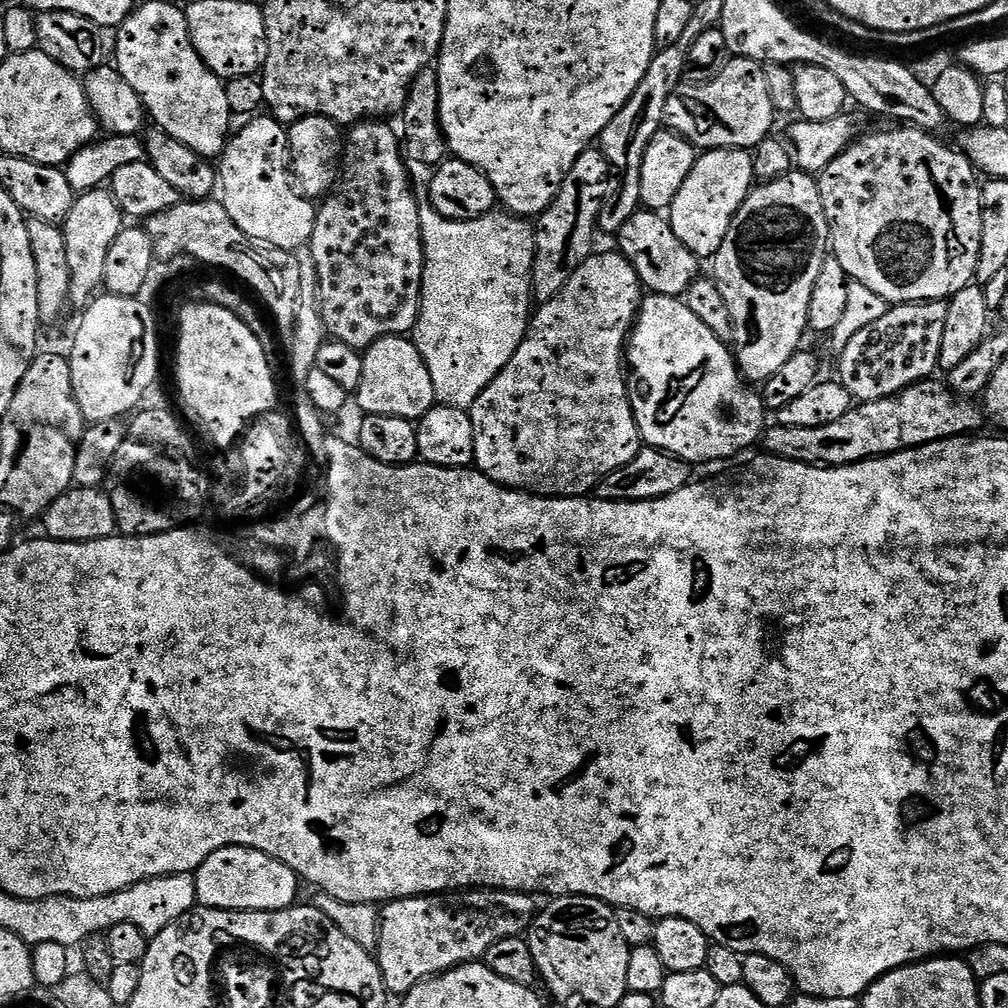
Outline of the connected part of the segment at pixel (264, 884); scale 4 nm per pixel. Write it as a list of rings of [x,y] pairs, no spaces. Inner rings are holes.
[[[219,848],[194,875],[197,901],[205,908],[224,908],[227,912],[277,912],[291,908],[297,903],[296,891],[302,887],[294,869],[253,848]]]

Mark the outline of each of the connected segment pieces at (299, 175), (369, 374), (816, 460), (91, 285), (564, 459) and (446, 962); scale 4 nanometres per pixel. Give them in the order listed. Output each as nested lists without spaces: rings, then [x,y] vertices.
[[[304,116],[287,129],[288,133],[288,179],[290,190],[298,198],[316,202],[323,199],[339,181],[341,160],[346,143],[341,127],[325,116]]]
[[[404,334],[384,336],[367,348],[363,358],[362,380],[354,393],[354,404],[361,408],[361,413],[370,416],[382,414],[419,422],[429,410],[436,407],[438,401],[434,382],[415,339]]]
[[[929,378],[923,383],[903,389],[894,396],[884,400],[859,403],[846,414],[822,427],[786,427],[781,424],[769,425],[761,435],[760,444],[769,455],[782,457],[784,460],[800,461],[813,466],[844,467],[845,464],[857,464],[863,460],[871,460],[893,454],[901,449],[910,449],[921,444],[930,444],[934,440],[942,440],[949,436],[971,433],[980,424],[981,413],[971,408],[971,403],[961,402],[950,391],[947,383]]]
[[[93,190],[77,195],[76,204],[62,225],[66,238],[66,262],[70,262],[68,299],[71,307],[83,310],[97,295],[106,274],[106,254],[110,246],[114,246],[114,238],[118,238],[125,224],[126,217],[116,205],[111,191]]]
[[[619,250],[593,254],[574,270],[574,274],[564,283],[561,290],[552,300],[543,301],[535,309],[531,317],[528,333],[524,335],[524,341],[518,346],[514,358],[506,362],[506,366],[482,390],[482,394],[473,402],[470,415],[474,426],[474,461],[475,467],[486,478],[490,478],[496,484],[513,490],[523,490],[538,496],[551,496],[559,498],[562,496],[582,496],[587,497],[588,492],[597,487],[601,480],[604,480],[614,470],[630,463],[636,455],[640,453],[642,441],[640,431],[636,425],[636,415],[632,413],[632,399],[628,397],[628,382],[626,379],[626,368],[622,363],[622,353],[626,348],[626,337],[636,319],[637,312],[640,311],[640,301],[642,299],[642,285],[634,266]]]
[[[503,888],[449,890],[427,896],[406,896],[387,901],[379,909],[380,941],[375,950],[377,964],[384,975],[384,987],[393,997],[403,998],[414,986],[431,980],[441,972],[449,972],[462,964],[480,962],[489,950],[504,938],[527,933],[538,915],[538,907],[527,892],[505,892]]]

